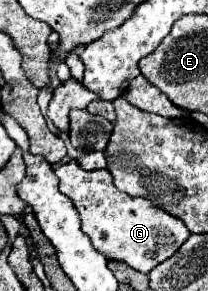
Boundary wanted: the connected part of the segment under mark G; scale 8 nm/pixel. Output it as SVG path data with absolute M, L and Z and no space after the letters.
M71 160L57 166L55 172L59 176L59 190L73 200L81 214L81 230L91 238L91 244L111 260L121 260L149 274L155 266L171 258L191 236L179 218L155 208L149 200L133 198L117 190L107 170L85 170L77 160Z

